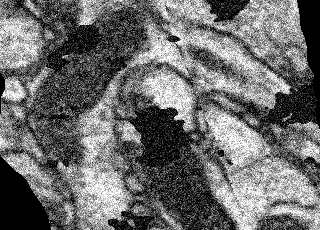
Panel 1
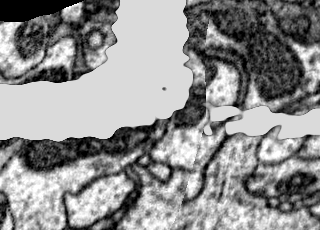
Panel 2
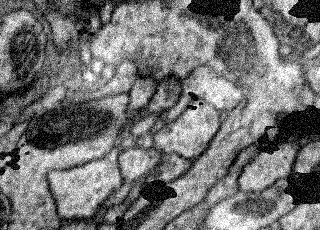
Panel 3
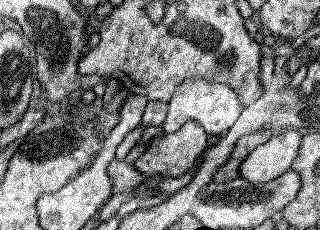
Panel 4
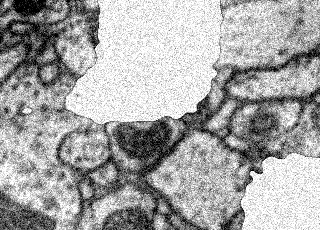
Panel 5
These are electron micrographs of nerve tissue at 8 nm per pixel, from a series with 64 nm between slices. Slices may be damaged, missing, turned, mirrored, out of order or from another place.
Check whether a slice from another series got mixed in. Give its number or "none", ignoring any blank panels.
5

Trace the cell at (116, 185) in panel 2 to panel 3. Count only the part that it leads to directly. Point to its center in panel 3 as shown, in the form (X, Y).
(80, 191)

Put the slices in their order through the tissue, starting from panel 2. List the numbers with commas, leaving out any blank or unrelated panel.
2, 1, 3, 4

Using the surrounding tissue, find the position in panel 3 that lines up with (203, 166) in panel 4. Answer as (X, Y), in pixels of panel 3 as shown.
(212, 152)

